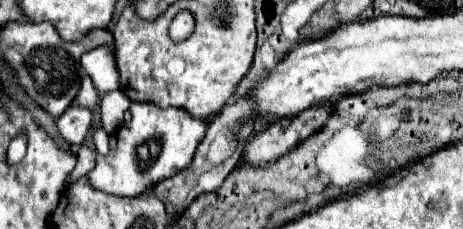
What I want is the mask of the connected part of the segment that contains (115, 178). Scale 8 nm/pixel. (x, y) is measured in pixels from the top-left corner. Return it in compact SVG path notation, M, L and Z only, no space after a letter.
M130 104L132 120L124 122L110 140L108 156L96 156L94 170L88 172L88 180L94 188L116 196L138 196L156 184L184 170L204 140L208 122L194 118L184 108L158 108L156 104Z

